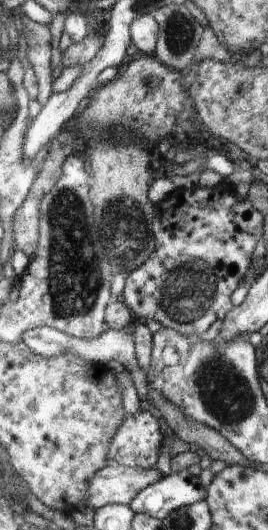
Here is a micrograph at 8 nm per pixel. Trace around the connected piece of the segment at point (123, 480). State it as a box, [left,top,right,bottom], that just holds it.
[86,463,163,510]

